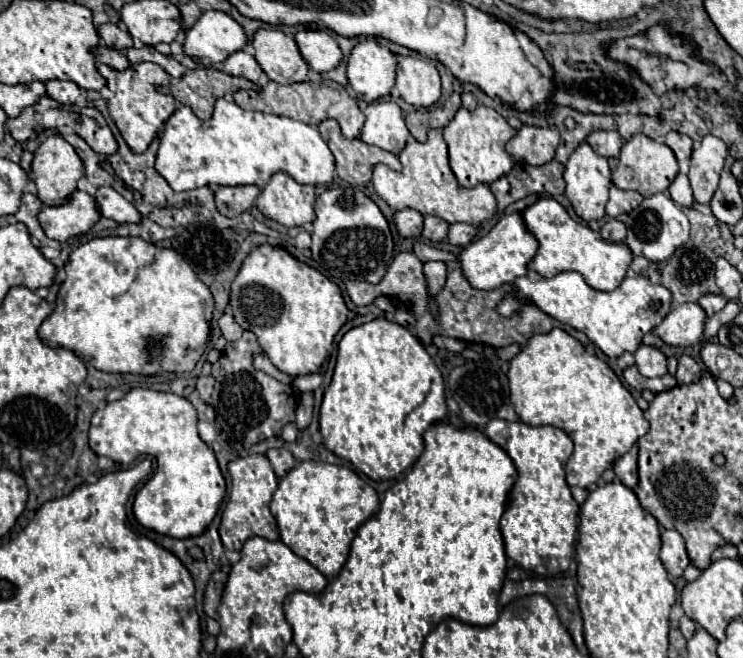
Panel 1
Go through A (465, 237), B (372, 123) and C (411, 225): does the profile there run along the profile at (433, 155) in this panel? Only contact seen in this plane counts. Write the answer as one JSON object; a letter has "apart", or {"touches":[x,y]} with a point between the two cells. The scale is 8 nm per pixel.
{"A":{"touches":[466,222]},"B":{"touches":[404,145]},"C":{"touches":[411,208]}}

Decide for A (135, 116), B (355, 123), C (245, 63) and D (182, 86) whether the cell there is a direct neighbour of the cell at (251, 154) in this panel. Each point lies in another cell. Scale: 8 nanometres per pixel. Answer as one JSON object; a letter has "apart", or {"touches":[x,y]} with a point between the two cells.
{"A":{"touches":[166,119]},"B":{"touches":[271,113]},"C":"apart","D":{"touches":[200,117]}}

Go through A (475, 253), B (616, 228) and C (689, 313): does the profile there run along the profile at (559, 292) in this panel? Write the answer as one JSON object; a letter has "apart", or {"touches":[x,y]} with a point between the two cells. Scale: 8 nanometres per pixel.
{"A":{"touches":[520,277]},"B":"apart","C":{"touches":[662,319]}}

